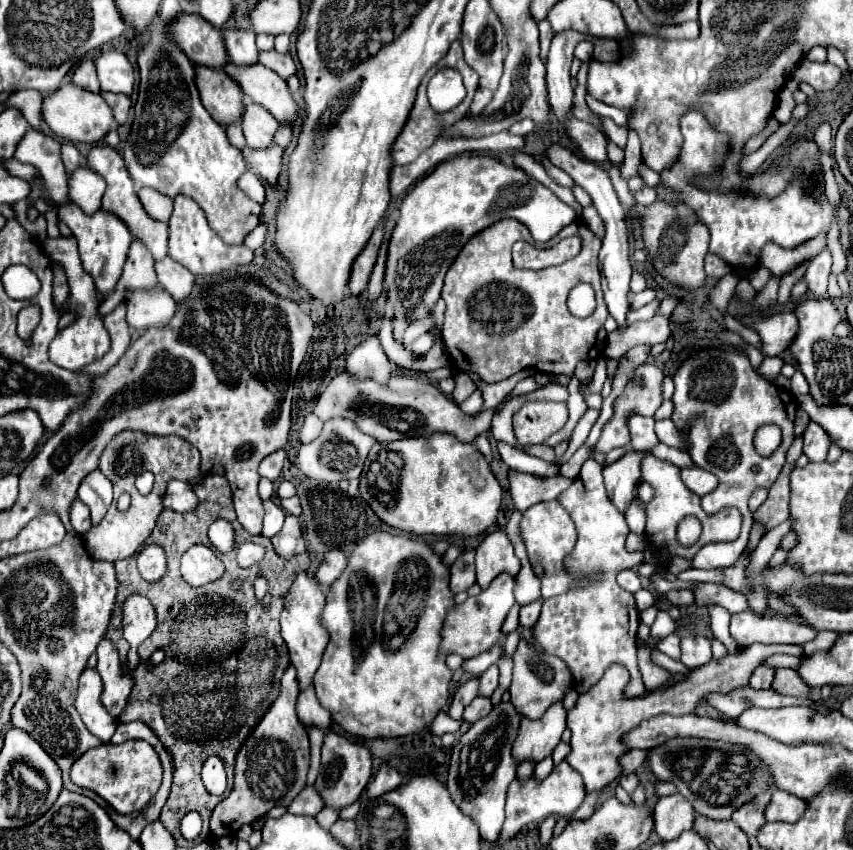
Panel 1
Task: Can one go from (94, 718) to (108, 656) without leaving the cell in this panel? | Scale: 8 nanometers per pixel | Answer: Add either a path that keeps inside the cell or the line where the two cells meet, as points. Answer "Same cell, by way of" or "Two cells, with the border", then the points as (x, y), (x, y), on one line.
Two cells, with the border (96, 668), (104, 682), (101, 703), (111, 716), (118, 719)

